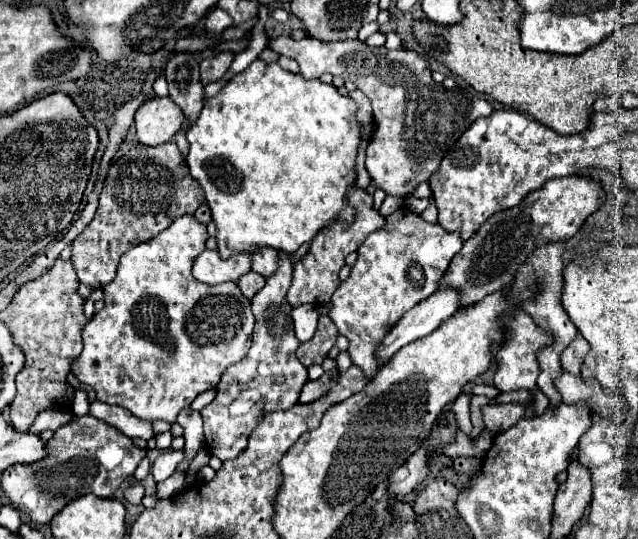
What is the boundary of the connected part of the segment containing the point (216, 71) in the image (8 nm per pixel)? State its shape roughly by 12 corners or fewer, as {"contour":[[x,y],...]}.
{"contour":[[218,53],[200,63],[202,85],[222,79],[234,53]]}

